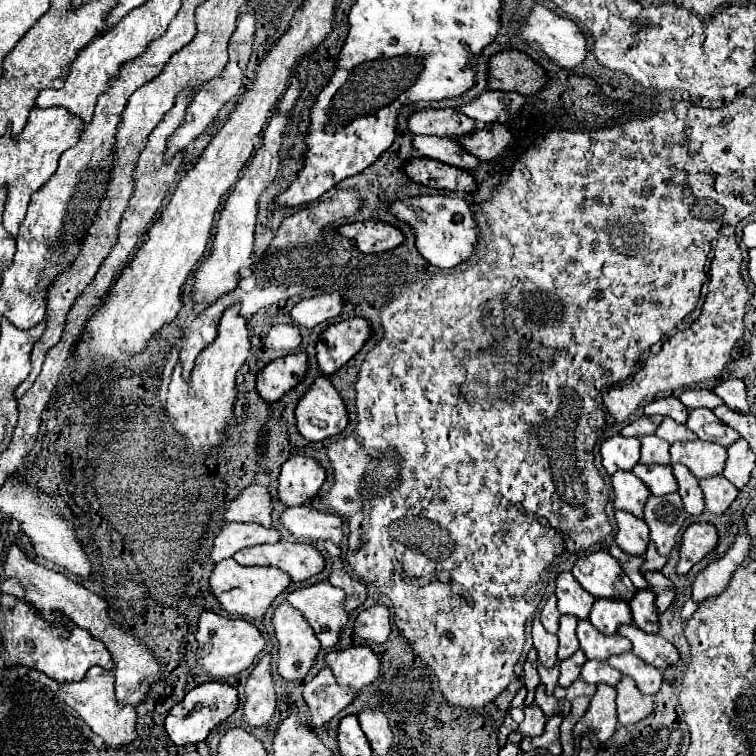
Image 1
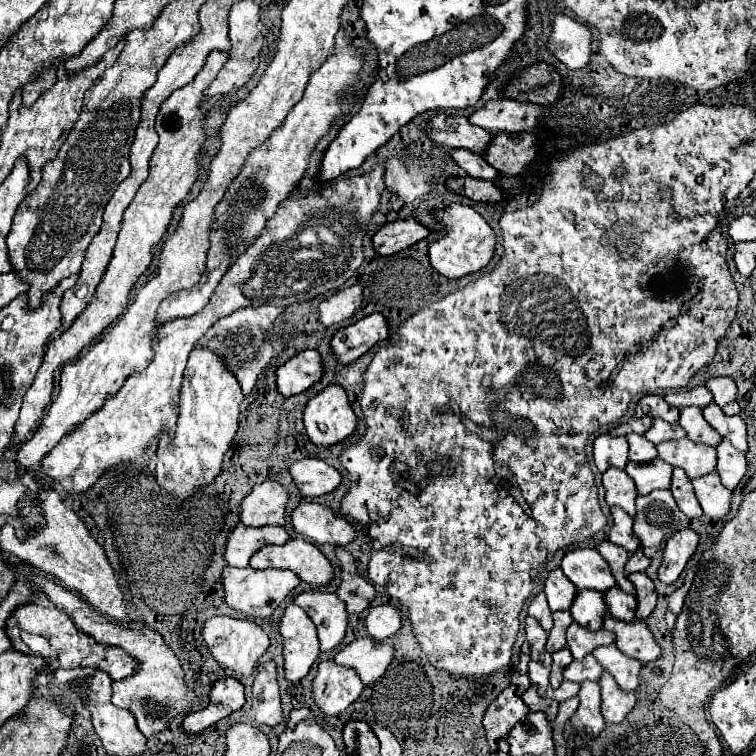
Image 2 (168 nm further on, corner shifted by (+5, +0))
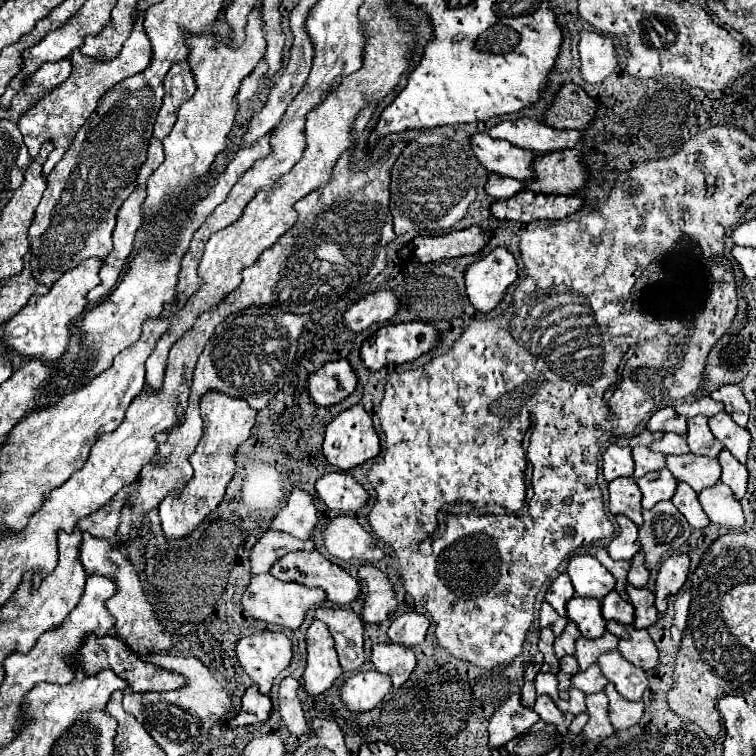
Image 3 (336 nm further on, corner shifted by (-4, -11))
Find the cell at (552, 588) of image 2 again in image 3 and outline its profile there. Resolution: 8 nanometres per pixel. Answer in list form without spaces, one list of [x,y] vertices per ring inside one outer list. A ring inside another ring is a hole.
[[[561,574],[561,576],[549,586],[549,590],[547,590],[547,594],[545,594],[545,600],[555,608],[555,612],[557,612],[559,616],[565,616],[565,604],[573,598],[573,594],[575,594],[575,590],[573,590],[573,584],[571,584],[569,576],[567,576],[567,574]]]

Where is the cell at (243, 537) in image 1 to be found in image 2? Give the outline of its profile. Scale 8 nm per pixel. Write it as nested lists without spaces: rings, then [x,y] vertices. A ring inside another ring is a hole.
[[[238,523],[228,541],[224,559],[232,567],[248,567],[250,557],[268,543],[286,543],[290,537],[284,527],[246,527]]]

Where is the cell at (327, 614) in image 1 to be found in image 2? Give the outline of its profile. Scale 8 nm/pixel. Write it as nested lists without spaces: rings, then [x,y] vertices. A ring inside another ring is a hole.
[[[320,589],[304,591],[294,595],[292,601],[298,607],[302,607],[308,613],[308,617],[314,621],[322,651],[332,651],[342,643],[344,631],[348,627],[348,617],[346,617],[346,607],[336,597],[336,593]]]

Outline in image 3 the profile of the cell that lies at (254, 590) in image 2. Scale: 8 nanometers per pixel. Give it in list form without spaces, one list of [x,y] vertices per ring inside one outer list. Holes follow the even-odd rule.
[[[257,574],[251,578],[251,584],[243,594],[243,608],[249,610],[249,614],[257,620],[265,620],[295,632],[303,624],[307,610],[325,600],[327,600],[327,594],[321,588],[307,588],[297,582],[279,582],[271,574]]]

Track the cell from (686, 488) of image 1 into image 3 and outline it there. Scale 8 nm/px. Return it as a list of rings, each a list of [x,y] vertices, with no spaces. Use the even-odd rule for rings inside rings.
[[[679,482],[677,490],[675,490],[675,496],[671,498],[671,502],[679,508],[679,512],[685,516],[685,520],[689,520],[689,524],[693,528],[707,528],[709,526],[709,518],[703,512],[703,508],[701,508],[701,504],[697,500],[695,490],[691,490],[689,484]]]

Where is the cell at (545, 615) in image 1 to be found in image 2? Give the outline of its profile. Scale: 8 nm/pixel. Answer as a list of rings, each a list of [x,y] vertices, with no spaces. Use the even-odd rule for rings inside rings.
[[[540,591],[540,593],[532,599],[532,603],[530,603],[530,607],[528,607],[528,615],[536,617],[544,631],[550,631],[550,629],[552,629],[552,611],[550,611],[550,607],[548,607],[548,603],[546,603],[546,593]]]

